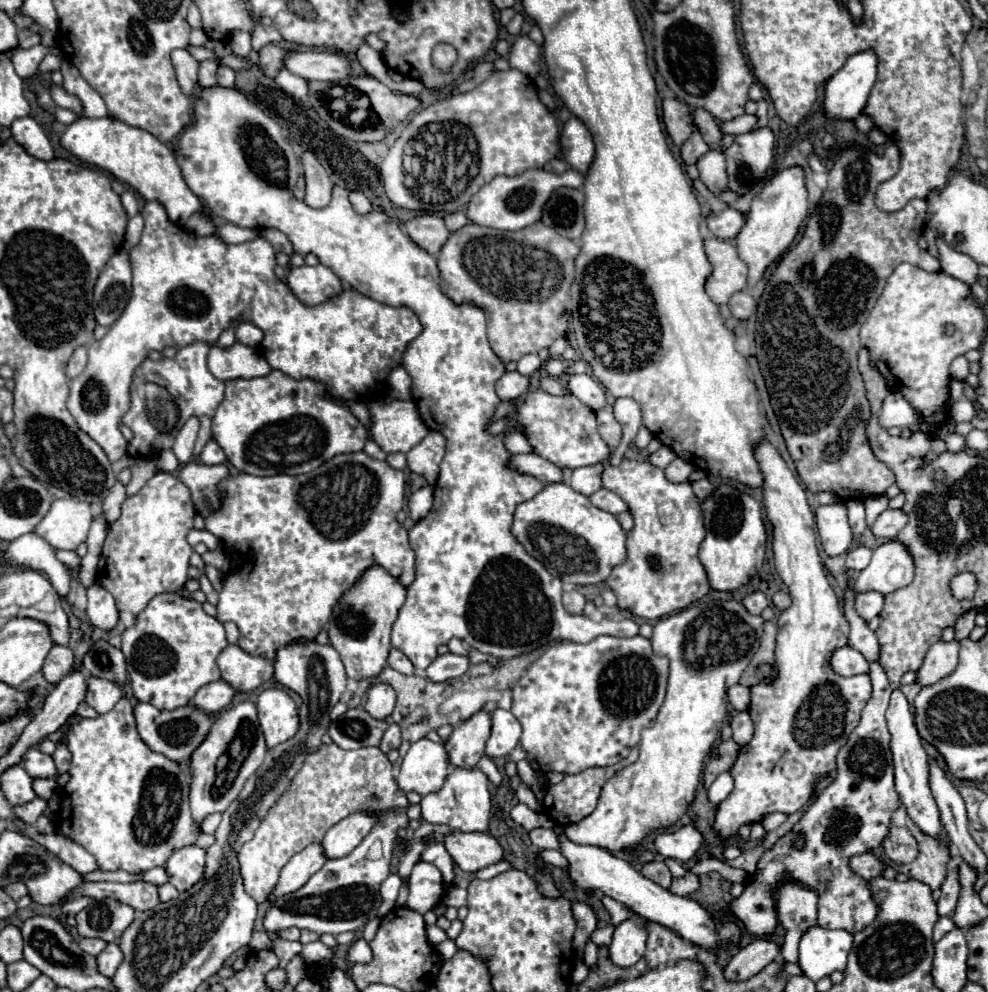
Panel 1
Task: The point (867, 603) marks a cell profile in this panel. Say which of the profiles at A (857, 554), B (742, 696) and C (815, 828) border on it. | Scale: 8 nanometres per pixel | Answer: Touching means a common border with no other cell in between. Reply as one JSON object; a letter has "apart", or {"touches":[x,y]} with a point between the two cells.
{"A":"apart","B":"apart","C":{"touches":[857,610]}}

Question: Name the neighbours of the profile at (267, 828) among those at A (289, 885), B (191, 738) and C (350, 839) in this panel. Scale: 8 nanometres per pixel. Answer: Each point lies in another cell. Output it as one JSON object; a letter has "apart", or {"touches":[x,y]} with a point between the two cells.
{"A":{"touches":[285,865]},"B":"apart","C":{"touches":[347,816]}}

